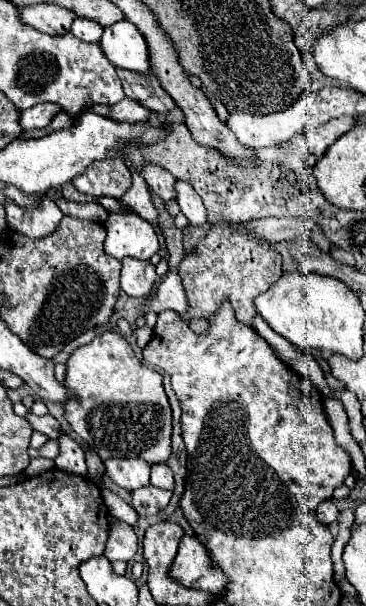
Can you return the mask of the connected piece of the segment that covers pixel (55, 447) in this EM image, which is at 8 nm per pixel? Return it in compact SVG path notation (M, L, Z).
M47 440L41 448L33 448L33 446L29 446L29 456L31 456L31 458L45 456L45 458L55 460L55 458L59 456L59 444L57 444L57 440Z

